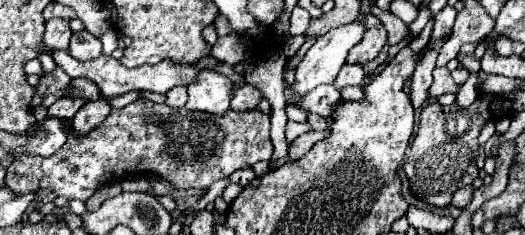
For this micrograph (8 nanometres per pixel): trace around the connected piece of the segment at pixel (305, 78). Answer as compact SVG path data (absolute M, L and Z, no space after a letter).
M354 21L354 23L348 23L348 25L336 27L336 29L328 31L326 35L318 37L318 41L308 49L306 57L300 61L300 65L296 69L296 83L290 85L290 89L296 95L296 101L300 101L308 91L312 91L314 87L318 87L322 83L334 83L336 73L346 63L348 51L352 49L352 45L356 45L356 41L360 41L360 37L362 37L364 31L366 31L366 27L360 25L358 21Z

